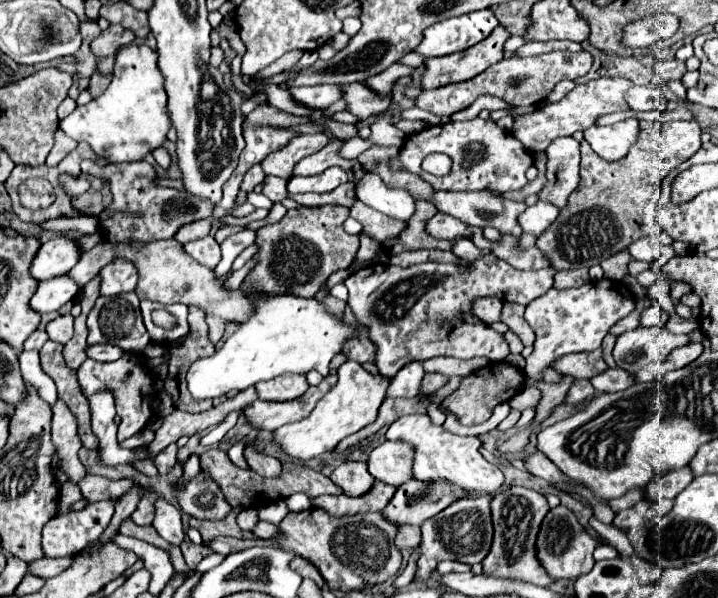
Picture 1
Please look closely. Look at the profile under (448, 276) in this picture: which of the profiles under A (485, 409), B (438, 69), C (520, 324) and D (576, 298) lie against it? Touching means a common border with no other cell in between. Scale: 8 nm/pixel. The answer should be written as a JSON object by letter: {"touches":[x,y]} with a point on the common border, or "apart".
{"A":{"touches":[496,361]},"B":"apart","C":{"touches":[515,302]},"D":{"touches":[540,295]}}

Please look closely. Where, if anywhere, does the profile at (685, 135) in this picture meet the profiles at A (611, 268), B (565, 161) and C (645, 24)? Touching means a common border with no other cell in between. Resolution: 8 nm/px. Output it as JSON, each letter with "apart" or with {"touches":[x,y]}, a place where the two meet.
{"A":{"touches":[612,255]},"B":{"touches":[579,175]},"C":"apart"}

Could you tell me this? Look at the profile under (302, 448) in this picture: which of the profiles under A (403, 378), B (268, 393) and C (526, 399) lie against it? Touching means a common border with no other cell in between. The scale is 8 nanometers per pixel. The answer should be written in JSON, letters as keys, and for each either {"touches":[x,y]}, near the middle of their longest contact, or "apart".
{"A":{"touches":[387,388]},"B":"apart","C":"apart"}

